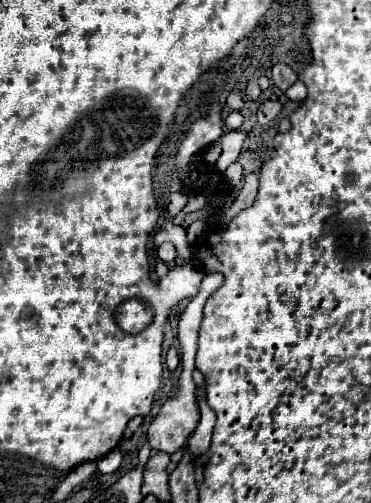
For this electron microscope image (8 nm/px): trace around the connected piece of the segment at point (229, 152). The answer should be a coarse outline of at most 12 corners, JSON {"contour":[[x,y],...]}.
{"contour":[[227,131],[221,137],[221,157],[217,173],[237,161],[245,133]]}

